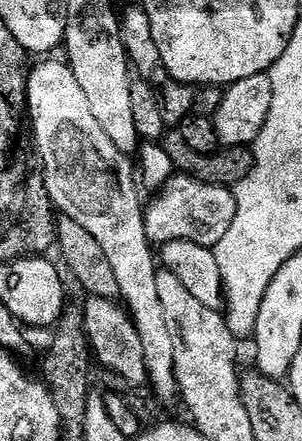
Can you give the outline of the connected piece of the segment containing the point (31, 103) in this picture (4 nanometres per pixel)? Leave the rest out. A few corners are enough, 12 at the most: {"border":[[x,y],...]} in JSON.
{"border":[[66,61],[32,65],[46,197],[101,244],[147,382],[179,398],[133,162]]}

